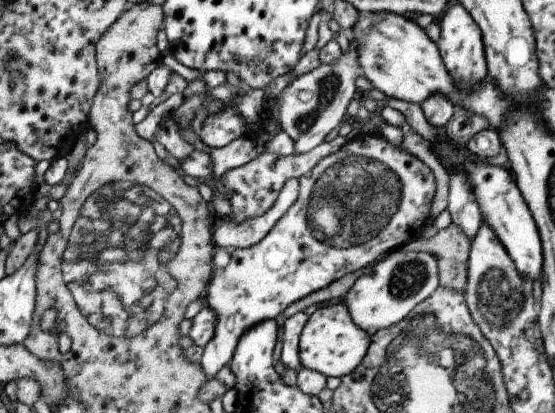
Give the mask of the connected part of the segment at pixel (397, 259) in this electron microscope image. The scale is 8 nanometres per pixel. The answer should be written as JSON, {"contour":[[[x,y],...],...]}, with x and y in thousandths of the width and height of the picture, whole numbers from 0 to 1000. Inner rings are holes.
{"contour":[[[705,608],[670,656],[643,673],[622,712],[622,734],[643,794],[667,811],[723,780],[751,736],[773,722],[793,692],[786,620],[762,608]]]}

